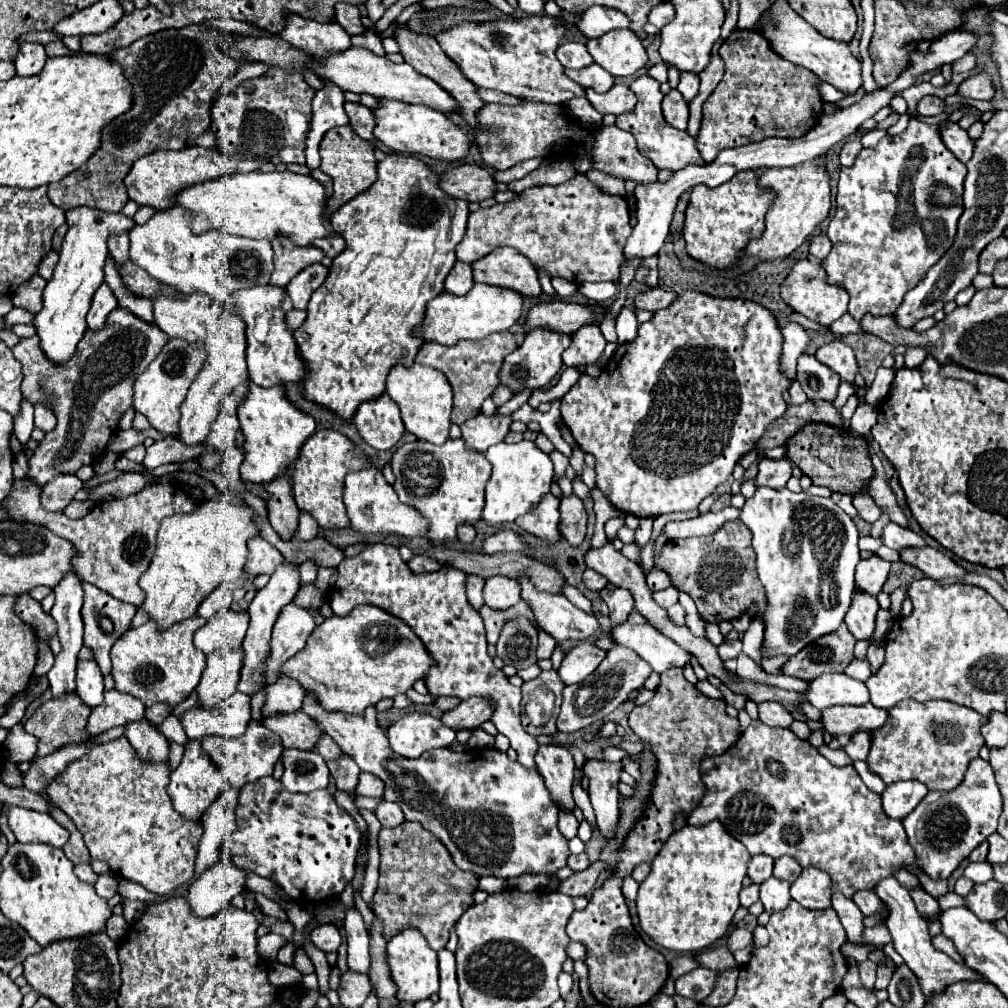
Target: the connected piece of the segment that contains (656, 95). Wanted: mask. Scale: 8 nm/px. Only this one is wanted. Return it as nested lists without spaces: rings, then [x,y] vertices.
[[[644,74],[644,76],[638,76],[630,84],[630,90],[636,94],[638,104],[634,106],[632,112],[618,116],[616,118],[616,126],[622,128],[622,130],[628,130],[636,138],[640,154],[646,156],[646,158],[650,158],[658,168],[670,168],[670,170],[680,170],[680,168],[686,168],[688,164],[702,164],[704,160],[702,160],[700,152],[694,146],[696,140],[688,132],[672,128],[664,120],[662,110],[660,110],[660,102],[662,102],[660,84],[652,76]]]

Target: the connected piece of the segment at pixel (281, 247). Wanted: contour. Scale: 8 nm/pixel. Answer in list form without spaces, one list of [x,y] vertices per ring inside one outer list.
[[[276,238],[272,242],[272,248],[274,248],[274,272],[270,284],[282,288],[308,264],[320,262],[324,258],[324,252],[320,248],[306,246],[306,250],[302,250],[292,242],[286,242],[284,238]]]

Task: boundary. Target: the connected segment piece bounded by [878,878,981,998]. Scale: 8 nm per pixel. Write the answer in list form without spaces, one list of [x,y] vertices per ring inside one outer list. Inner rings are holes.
[[[886,878],[886,882],[878,882],[878,896],[890,906],[890,918],[888,918],[886,926],[892,934],[894,950],[914,970],[914,974],[918,976],[918,980],[922,984],[922,990],[924,990],[926,998],[930,998],[934,992],[944,990],[952,982],[981,979],[981,976],[972,968],[966,968],[964,964],[954,962],[950,956],[946,956],[944,952],[940,952],[932,946],[932,938],[928,934],[928,922],[918,918],[918,912],[916,912],[916,906],[912,902],[910,892],[906,888],[902,888],[896,878]]]

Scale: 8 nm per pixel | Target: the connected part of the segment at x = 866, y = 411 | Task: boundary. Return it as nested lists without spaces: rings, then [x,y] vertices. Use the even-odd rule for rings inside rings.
[[[860,404],[850,420],[850,428],[858,434],[870,434],[870,428],[876,424],[876,406]]]

